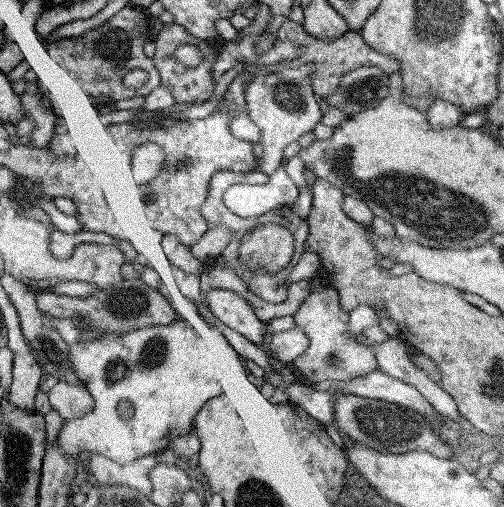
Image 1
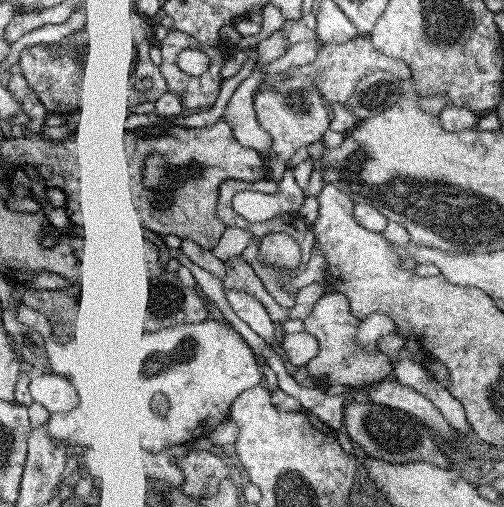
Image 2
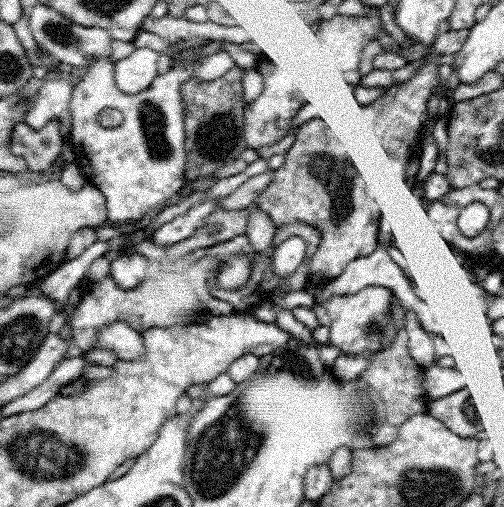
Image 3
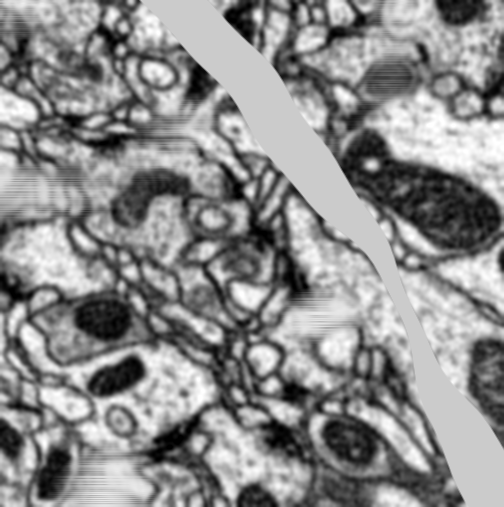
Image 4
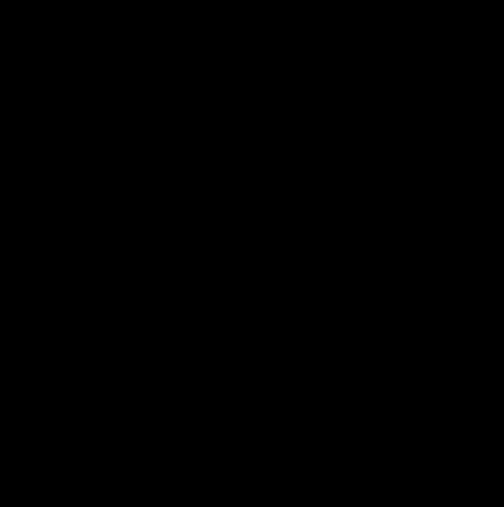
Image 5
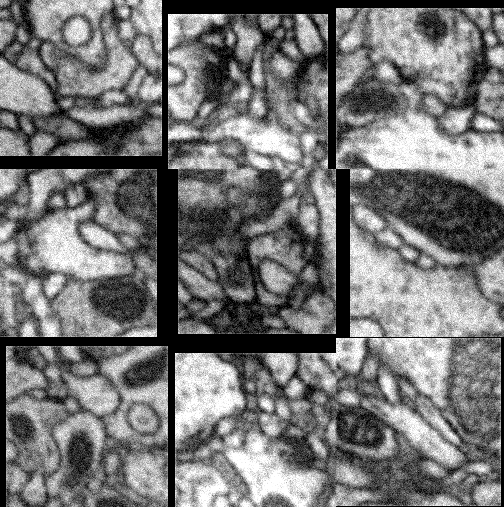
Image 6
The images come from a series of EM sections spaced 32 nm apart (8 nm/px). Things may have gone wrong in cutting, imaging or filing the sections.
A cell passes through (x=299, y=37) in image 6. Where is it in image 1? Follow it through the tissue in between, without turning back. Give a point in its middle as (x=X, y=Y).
(x=320, y=21)

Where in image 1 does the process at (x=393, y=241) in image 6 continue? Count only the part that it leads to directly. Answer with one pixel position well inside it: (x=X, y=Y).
(x=381, y=227)

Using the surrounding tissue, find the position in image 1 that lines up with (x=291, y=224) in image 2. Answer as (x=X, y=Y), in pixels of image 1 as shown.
(x=285, y=217)

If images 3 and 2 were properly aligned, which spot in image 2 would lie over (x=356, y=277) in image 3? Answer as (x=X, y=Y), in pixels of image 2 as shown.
(x=254, y=134)

